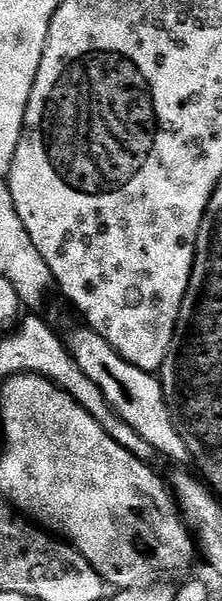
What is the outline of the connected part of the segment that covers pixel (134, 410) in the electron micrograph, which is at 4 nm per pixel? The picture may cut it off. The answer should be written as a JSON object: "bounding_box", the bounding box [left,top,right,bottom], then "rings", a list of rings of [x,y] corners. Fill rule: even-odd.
{"bounding_box":[65,324,188,462],"rings":[[[79,324],[71,335],[66,335],[65,343],[73,360],[80,365],[82,372],[97,384],[104,399],[126,429],[128,426],[141,441],[148,442],[157,453],[164,454],[175,462],[188,461],[183,433],[173,424],[173,416],[165,400],[163,383],[152,371],[129,364],[129,360],[121,357],[113,348],[113,344],[105,340],[105,336],[101,336],[86,324]]]}

